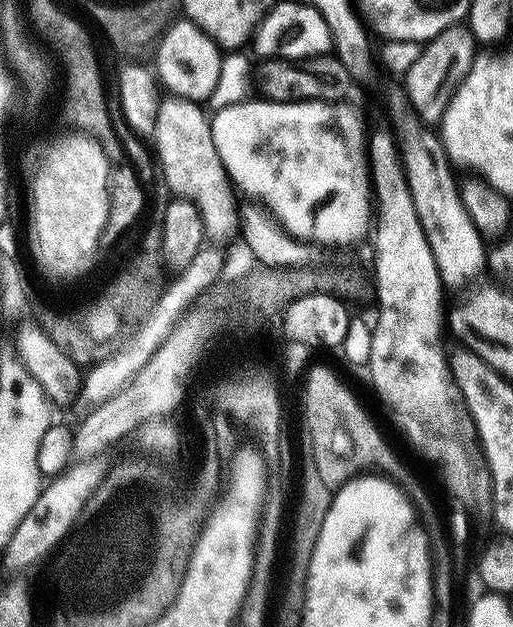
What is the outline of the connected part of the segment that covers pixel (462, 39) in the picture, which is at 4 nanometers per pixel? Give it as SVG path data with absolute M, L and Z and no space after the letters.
M463 23L451 24L431 37L421 47L418 58L410 66L407 73L402 76L402 87L408 94L408 102L417 116L429 126L439 125L444 119L444 111L452 93L464 81L464 75L470 70L472 60L478 51L478 41Z

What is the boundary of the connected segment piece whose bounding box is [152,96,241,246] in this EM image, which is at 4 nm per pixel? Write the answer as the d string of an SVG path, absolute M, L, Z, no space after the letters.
M180 97L163 99L152 142L155 142L154 156L164 167L164 180L173 192L172 196L192 201L200 212L204 224L205 237L213 245L228 246L241 235L240 209L236 196L237 189L218 158L217 146L214 145L212 125L197 101L183 100Z

